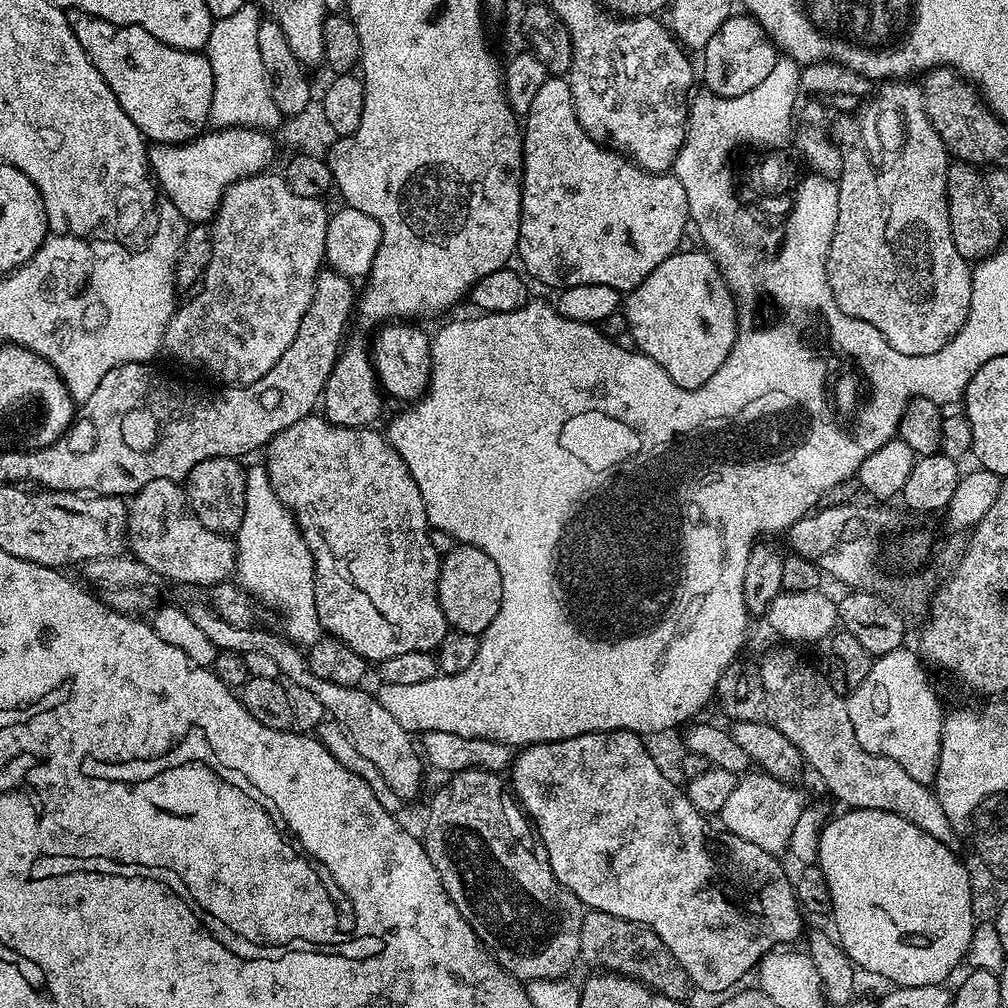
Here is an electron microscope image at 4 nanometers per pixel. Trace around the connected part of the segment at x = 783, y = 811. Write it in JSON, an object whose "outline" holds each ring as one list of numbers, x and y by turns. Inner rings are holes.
{"outline":[[758,770,745,773,718,813,719,819,722,818,721,825,725,831,752,842,772,855,785,853,789,849,792,830,804,807,804,801,792,787]]}

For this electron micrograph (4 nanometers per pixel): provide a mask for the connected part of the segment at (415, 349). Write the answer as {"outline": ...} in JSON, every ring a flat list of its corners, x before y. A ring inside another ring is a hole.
{"outline":[[389,322,375,329,376,337,370,343,372,365,381,389,396,400,415,402,428,390,432,377,432,341,416,322]]}

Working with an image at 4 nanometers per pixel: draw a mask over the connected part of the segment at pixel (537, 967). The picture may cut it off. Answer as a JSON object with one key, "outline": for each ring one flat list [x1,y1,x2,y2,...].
{"outline":[[470,768,464,772,457,772,449,775,448,780,432,796,428,804,428,825,424,828,422,843,430,862,434,862,434,870,438,870,438,878,454,906,458,906,458,914,466,918,468,925,474,930,476,937,483,942,492,956,503,968,507,970,515,980,527,982,534,979,558,979,569,975,568,967,577,963,580,955,580,935,582,934,582,918,585,914,585,907,578,897,570,894,556,879,550,870,550,862,543,844,540,843,533,825,530,823,525,811,520,807,515,795,510,791,509,785,499,780,501,778,495,771,488,771,485,768]]}

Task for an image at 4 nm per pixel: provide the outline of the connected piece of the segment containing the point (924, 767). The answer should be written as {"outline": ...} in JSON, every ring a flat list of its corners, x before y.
{"outline":[[902,646,890,654,875,657,866,678,862,678,862,682,848,693,846,699,850,723,854,725,854,738,858,738,862,750,870,750,870,754,878,754,890,758,890,762,898,762,898,766,902,766,902,770,906,770,910,778,931,785,938,770,942,726,946,712,945,709,940,709,940,700,928,685,928,678,924,674,925,665,921,657,913,649,912,652,908,646]]}

